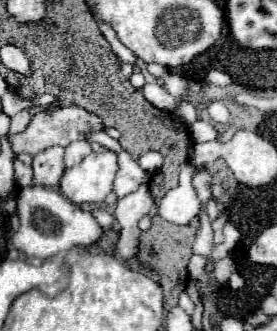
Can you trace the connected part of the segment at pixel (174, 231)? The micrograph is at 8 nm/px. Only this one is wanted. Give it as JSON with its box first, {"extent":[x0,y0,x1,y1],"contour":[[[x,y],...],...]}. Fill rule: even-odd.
{"extent":[138,221,196,311],"contour":[[[152,221],[152,227],[148,231],[140,233],[140,245],[138,245],[138,257],[140,261],[154,273],[160,275],[160,287],[164,289],[164,309],[168,311],[170,307],[178,305],[178,293],[186,289],[188,285],[188,259],[192,255],[192,243],[196,237],[196,223],[190,225],[174,225],[168,221]],[[148,249],[156,251],[156,257],[148,255]]]}

